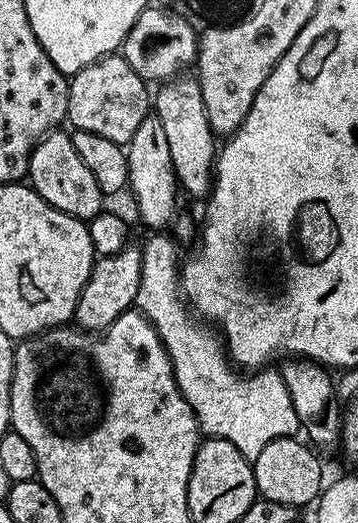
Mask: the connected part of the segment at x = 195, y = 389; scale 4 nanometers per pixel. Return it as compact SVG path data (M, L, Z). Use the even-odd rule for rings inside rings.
M153 232L149 235L151 236L140 249L142 254L141 283L137 288L134 307L150 321L161 338L170 356L171 365L174 367L175 381L197 418L200 433L207 438L233 442L233 446L241 450L246 460L254 462L257 454L261 454L261 450L265 450L269 442L282 436L295 436L301 428L297 410L293 410L293 398L289 398L289 390L285 390L283 373L279 370L275 372L255 370L250 374L244 374L233 367L225 351L224 341L206 323L200 322L184 302L179 287L176 241L165 232Z

